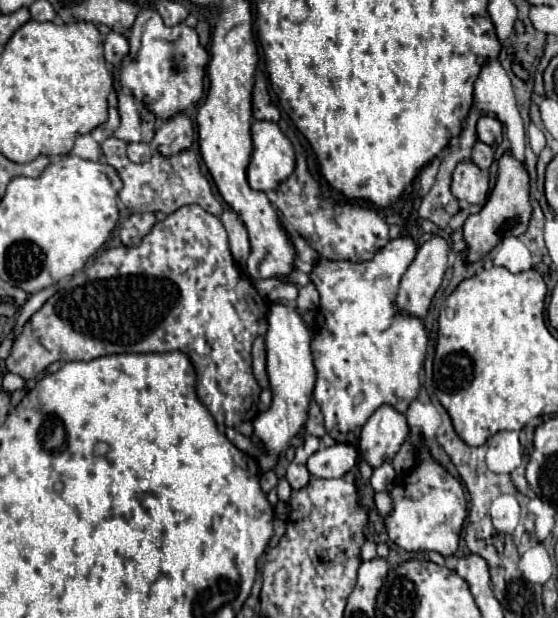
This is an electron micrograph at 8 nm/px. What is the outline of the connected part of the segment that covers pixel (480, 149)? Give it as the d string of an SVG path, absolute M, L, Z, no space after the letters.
M476 141L474 149L472 149L472 163L478 165L482 171L488 171L488 167L492 165L494 161L494 151L492 147L488 147L486 143L482 141Z

